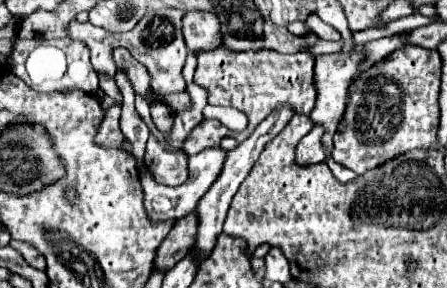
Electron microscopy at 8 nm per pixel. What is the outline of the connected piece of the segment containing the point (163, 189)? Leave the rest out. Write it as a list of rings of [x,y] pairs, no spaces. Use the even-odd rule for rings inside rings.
[[[216,146],[216,148],[206,148],[200,154],[192,156],[190,158],[190,178],[188,178],[186,184],[180,184],[180,186],[164,186],[164,184],[158,184],[146,166],[140,168],[140,182],[142,182],[142,188],[144,188],[144,204],[146,204],[146,210],[148,210],[150,218],[156,218],[156,220],[174,218],[174,220],[178,220],[178,218],[190,214],[198,206],[198,200],[216,182],[218,174],[222,172],[226,154],[228,152],[224,148]]]

